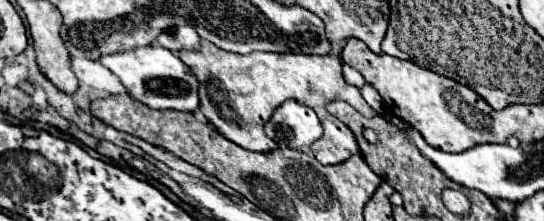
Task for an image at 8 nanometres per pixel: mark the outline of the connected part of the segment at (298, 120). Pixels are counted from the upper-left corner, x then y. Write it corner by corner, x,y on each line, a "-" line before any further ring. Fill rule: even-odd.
287,100
273,112
265,124
265,132
281,148
309,150
309,146
321,138
323,126
313,108
297,100

